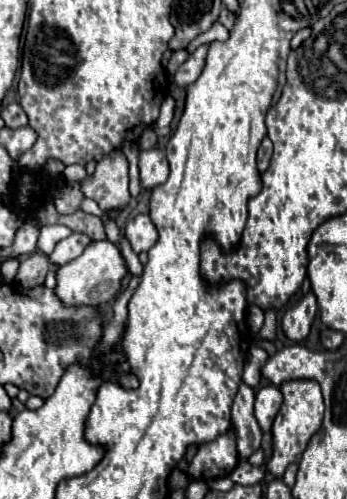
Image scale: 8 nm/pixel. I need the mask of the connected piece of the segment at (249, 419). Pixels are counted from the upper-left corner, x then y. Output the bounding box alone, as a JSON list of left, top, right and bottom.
[231,382,261,460]

